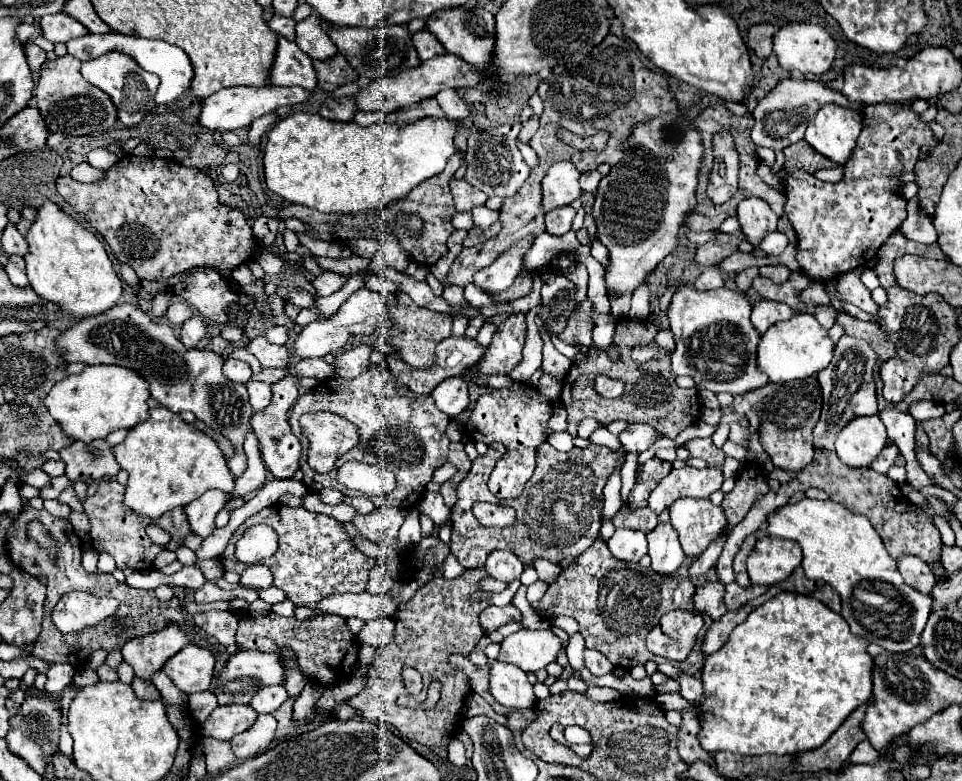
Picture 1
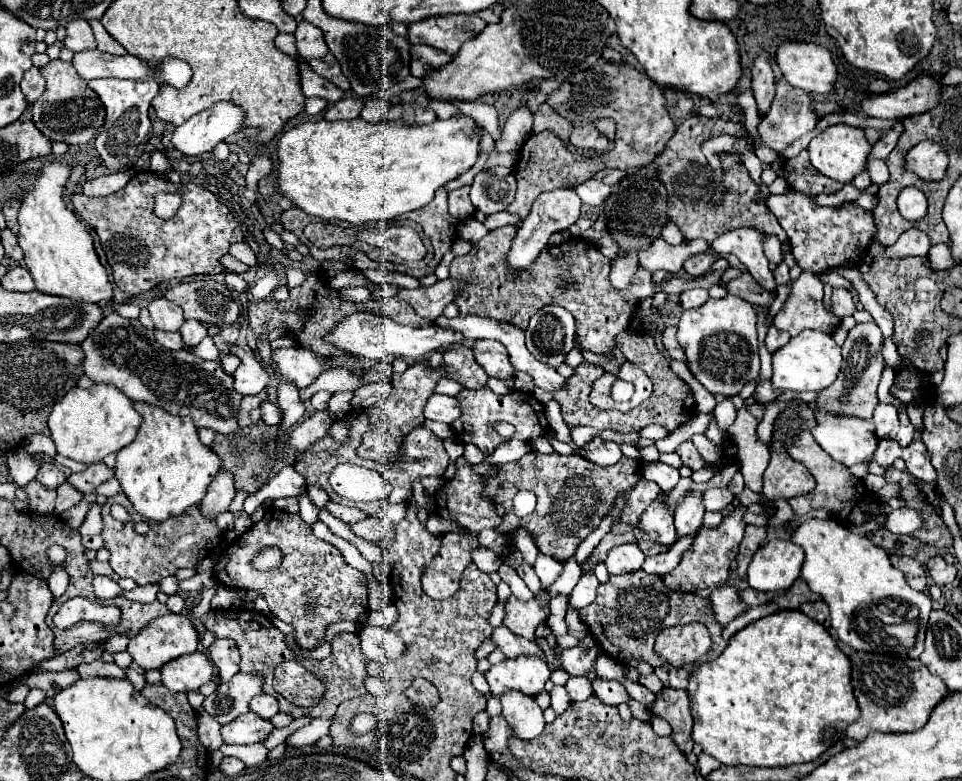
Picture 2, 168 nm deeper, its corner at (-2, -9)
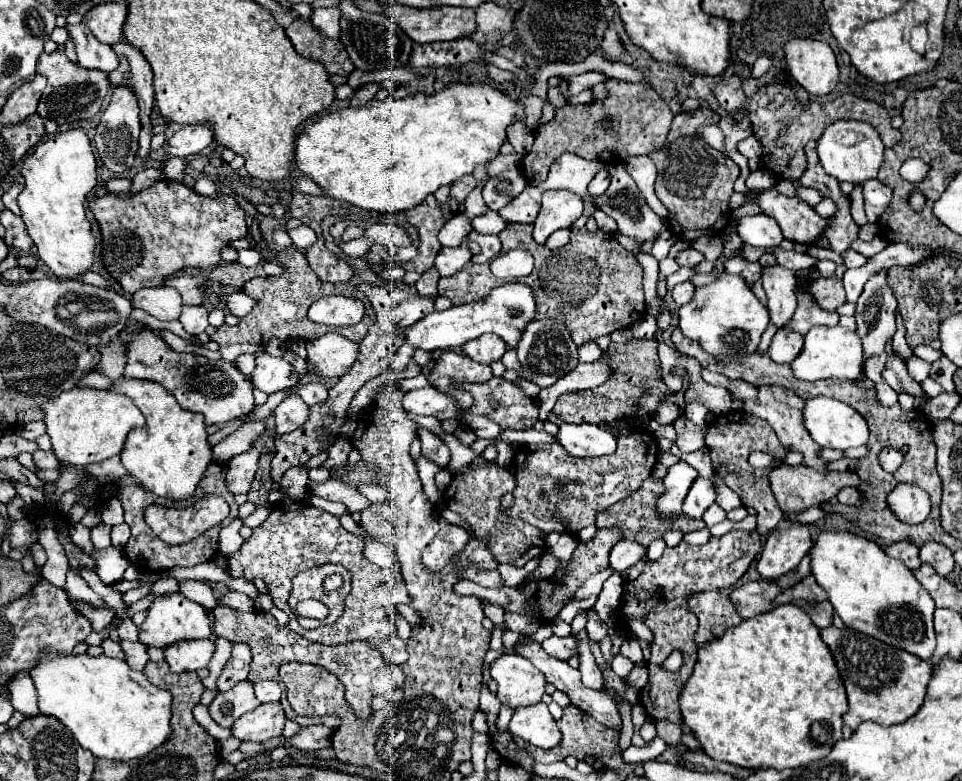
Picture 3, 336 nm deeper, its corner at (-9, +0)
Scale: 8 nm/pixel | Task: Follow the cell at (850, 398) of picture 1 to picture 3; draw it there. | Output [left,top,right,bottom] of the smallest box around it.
[856,269,896,357]

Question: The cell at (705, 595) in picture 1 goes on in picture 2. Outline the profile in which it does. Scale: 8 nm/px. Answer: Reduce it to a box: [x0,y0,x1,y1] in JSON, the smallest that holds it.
[709,586,747,626]

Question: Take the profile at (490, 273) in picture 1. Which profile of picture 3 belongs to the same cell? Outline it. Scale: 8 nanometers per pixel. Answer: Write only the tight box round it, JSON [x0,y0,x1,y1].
[534,189,584,241]

